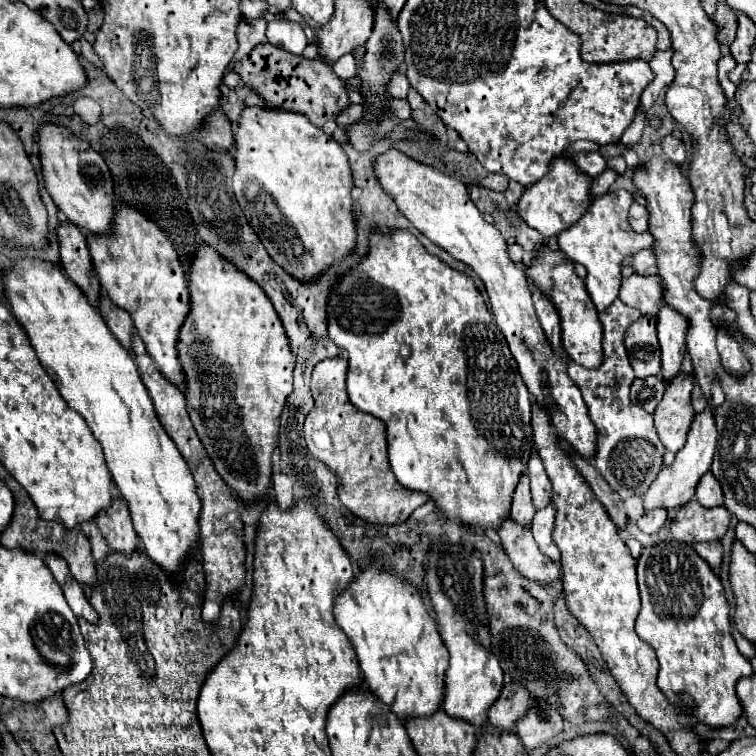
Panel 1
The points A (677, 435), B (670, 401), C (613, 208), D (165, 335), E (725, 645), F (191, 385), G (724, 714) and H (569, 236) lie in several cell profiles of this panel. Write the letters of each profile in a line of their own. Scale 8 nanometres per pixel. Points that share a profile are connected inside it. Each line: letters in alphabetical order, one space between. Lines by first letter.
A B
C H
D
E G
F

